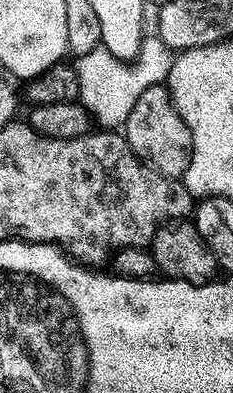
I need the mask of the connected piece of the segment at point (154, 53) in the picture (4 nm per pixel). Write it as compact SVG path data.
M155 34L145 35L140 53L131 63L114 58L114 54L110 54L102 46L90 50L90 54L77 56L74 67L80 86L79 103L84 105L85 112L94 117L95 123L96 120L100 123L97 125L101 129L123 129L126 118L130 118L130 110L134 110L134 102L142 98L142 93L150 90L150 86L167 81L173 59L172 49Z

